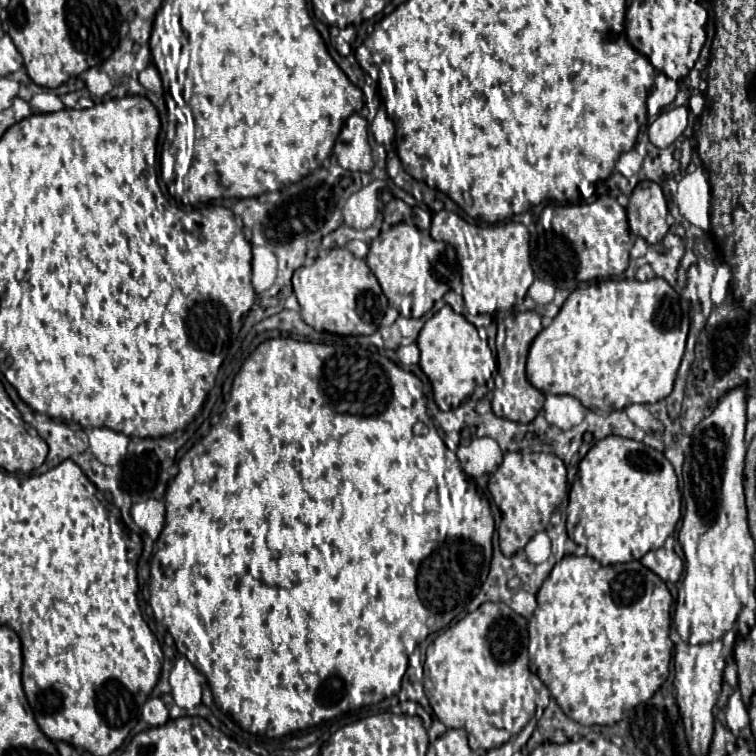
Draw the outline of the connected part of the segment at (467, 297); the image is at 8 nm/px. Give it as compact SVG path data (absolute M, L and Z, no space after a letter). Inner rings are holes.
M440 210L432 216L430 235L434 240L448 242L456 248L462 268L462 296L468 314L492 314L512 308L518 300L524 300L534 272L530 266L528 228L520 222L508 224L468 224L454 212Z

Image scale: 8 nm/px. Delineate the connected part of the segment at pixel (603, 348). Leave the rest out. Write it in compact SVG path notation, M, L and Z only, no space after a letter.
M652 278L646 282L636 279L603 279L576 288L558 316L532 342L526 374L534 388L544 394L566 394L580 400L588 410L622 410L628 404L654 404L672 392L674 378L684 354L688 336L688 316L680 308L678 292L664 280Z

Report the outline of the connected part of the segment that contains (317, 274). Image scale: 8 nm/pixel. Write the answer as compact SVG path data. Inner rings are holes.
M332 248L316 258L312 266L302 266L292 276L294 294L300 302L300 314L314 330L326 330L342 336L372 334L388 308L388 300L368 268L366 260L356 258L346 248Z

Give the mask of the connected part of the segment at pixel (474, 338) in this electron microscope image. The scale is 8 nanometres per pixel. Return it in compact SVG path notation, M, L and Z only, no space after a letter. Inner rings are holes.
M448 304L424 324L416 344L420 348L420 368L432 382L434 400L440 410L460 406L476 386L486 384L497 368L496 358L488 342L480 340L476 326L472 326L462 314L456 314Z

